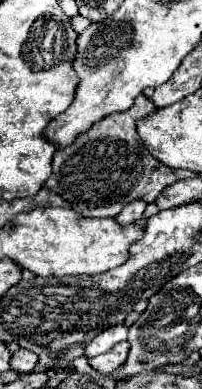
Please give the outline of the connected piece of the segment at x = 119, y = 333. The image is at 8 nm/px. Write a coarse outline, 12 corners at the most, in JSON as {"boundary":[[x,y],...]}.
{"boundary":[[125,324],[111,326],[87,344],[87,358],[127,340]]}

